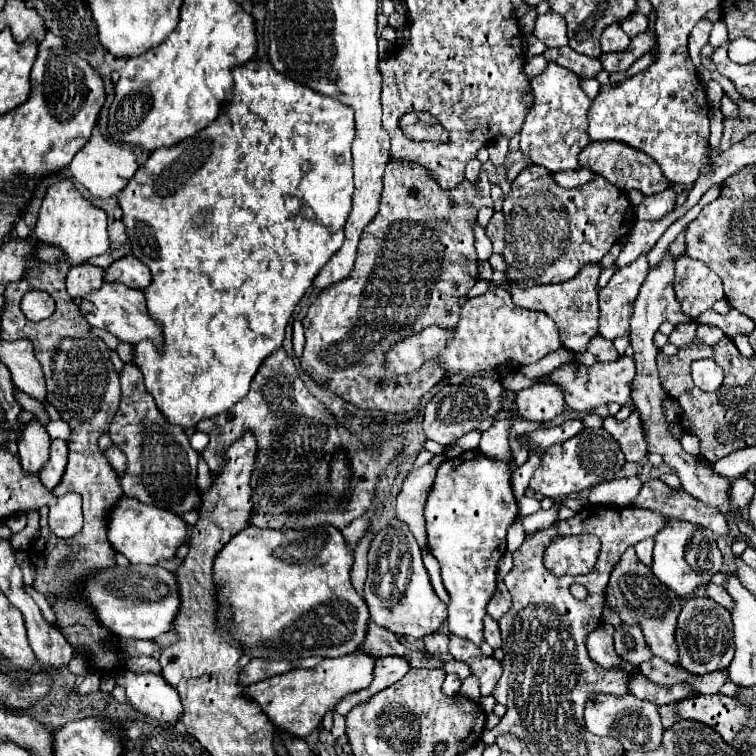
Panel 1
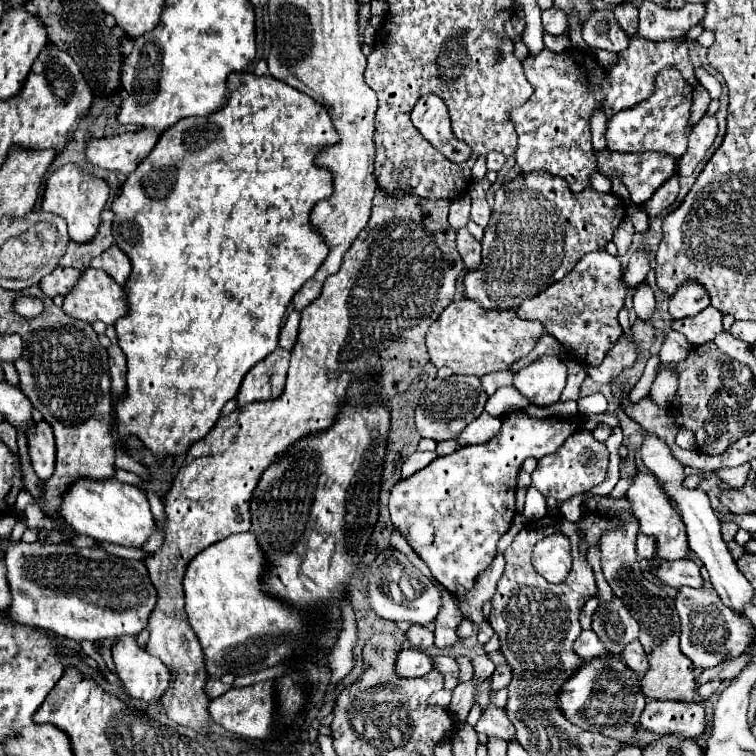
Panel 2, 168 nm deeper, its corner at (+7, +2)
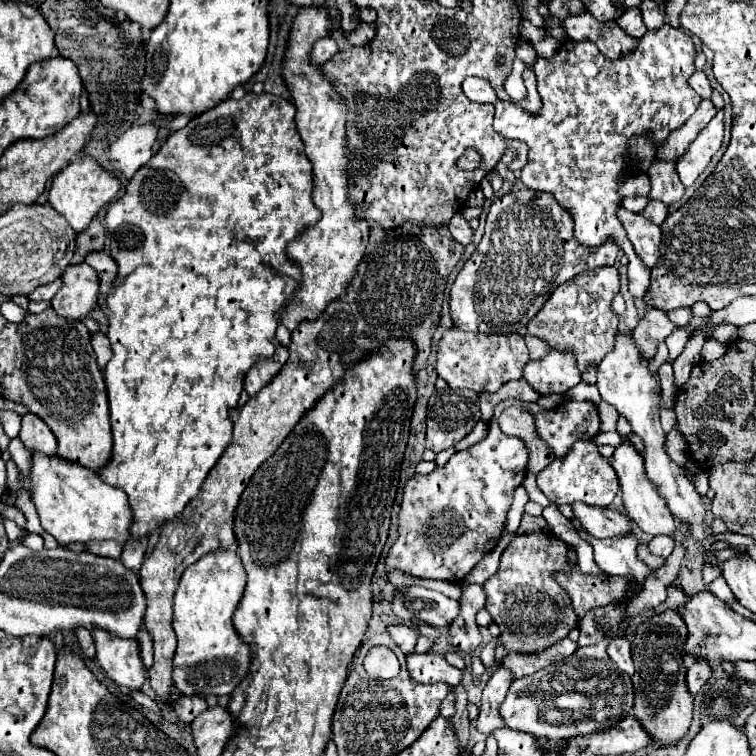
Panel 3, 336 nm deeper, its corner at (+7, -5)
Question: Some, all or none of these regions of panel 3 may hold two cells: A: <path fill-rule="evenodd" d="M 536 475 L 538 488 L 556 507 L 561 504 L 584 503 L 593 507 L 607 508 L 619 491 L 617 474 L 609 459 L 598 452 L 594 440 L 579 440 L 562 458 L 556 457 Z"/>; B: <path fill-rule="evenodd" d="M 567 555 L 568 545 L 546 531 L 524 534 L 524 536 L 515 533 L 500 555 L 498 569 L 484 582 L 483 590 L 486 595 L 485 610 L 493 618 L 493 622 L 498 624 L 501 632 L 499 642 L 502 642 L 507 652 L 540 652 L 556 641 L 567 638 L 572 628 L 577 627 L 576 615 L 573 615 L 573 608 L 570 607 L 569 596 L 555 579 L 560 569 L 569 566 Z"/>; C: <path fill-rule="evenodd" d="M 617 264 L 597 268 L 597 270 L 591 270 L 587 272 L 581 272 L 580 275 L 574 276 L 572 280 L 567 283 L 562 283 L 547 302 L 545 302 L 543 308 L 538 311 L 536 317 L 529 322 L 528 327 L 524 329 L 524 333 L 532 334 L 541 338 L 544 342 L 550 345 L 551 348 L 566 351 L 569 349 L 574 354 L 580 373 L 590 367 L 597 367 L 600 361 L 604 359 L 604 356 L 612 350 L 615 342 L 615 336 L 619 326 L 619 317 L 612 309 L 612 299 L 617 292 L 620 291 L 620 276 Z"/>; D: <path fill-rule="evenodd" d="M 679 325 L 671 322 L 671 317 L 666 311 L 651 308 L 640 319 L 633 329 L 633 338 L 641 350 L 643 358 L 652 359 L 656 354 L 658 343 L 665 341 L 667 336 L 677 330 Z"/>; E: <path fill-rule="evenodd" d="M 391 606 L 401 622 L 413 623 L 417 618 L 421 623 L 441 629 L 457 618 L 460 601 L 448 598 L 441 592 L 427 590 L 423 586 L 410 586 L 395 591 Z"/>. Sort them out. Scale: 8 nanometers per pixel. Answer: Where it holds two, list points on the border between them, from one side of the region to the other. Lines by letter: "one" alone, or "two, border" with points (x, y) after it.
A: one
B: one
C: one
D: one
E: one

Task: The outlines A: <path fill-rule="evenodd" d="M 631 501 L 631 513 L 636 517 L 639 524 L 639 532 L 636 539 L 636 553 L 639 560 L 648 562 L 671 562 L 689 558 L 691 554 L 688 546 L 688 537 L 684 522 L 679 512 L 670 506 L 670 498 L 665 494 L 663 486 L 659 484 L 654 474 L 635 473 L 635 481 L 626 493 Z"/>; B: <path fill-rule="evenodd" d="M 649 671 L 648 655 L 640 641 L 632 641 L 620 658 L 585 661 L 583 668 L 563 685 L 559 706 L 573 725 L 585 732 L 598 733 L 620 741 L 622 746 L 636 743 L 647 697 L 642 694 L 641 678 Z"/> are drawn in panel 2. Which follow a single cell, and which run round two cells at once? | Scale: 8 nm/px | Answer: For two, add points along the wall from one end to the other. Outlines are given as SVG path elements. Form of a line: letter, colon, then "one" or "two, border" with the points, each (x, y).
A: two, border (638, 532), (650, 535), (655, 540), (653, 560)
B: two, border (619, 658), (630, 668), (640, 678)

